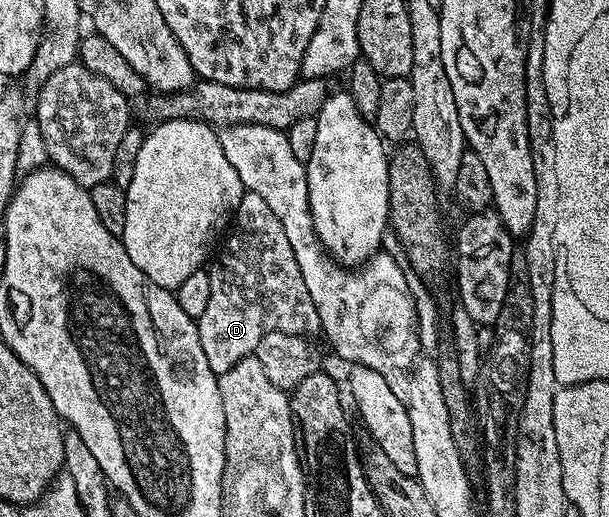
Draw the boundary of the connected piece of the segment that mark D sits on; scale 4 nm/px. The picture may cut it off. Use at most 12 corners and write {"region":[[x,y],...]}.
{"region":[[246,192],[196,321],[217,376],[319,331],[296,254]]}

